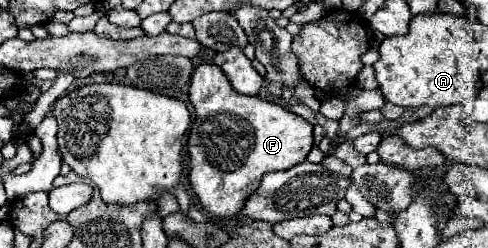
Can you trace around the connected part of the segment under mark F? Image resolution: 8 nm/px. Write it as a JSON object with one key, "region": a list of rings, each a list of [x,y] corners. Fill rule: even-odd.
{"region":[[[202,63],[192,71],[190,101],[196,109],[196,119],[188,135],[188,181],[200,205],[214,217],[234,217],[242,211],[246,199],[260,187],[262,175],[278,169],[290,169],[302,163],[314,147],[312,125],[306,119],[286,111],[278,103],[264,101],[252,95],[240,95],[228,83],[228,77],[214,63]]]}

